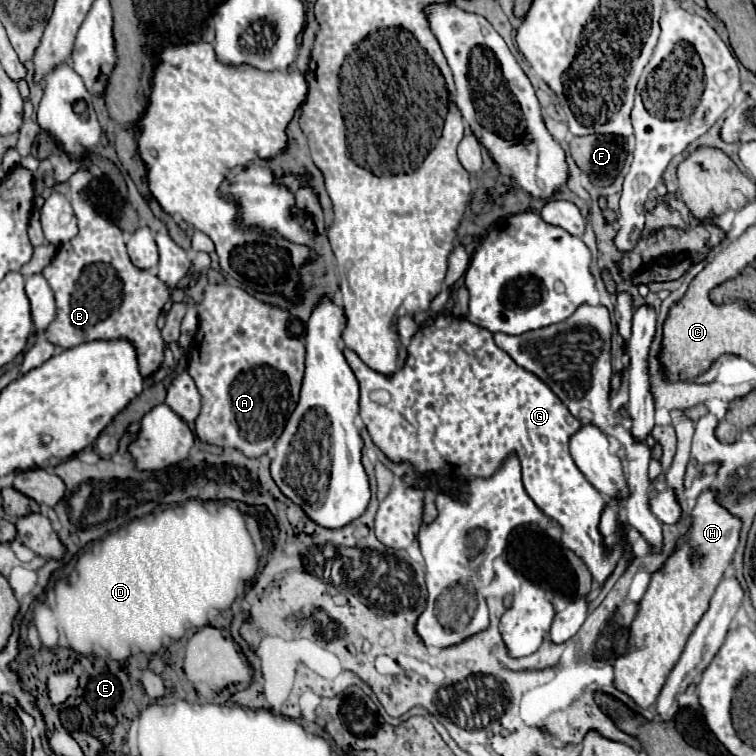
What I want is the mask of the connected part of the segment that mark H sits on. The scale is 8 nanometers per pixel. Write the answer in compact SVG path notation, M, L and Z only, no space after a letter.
M703 491L691 511L691 529L687 537L673 549L665 565L653 573L641 599L639 615L631 625L629 651L613 665L613 685L639 707L649 709L657 701L667 673L679 661L689 635L709 607L723 571L731 565L739 543L739 529L741 521L715 501L715 493Z

